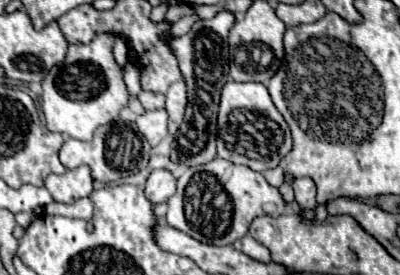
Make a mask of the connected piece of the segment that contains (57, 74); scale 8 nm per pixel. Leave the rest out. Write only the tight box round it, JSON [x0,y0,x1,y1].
[42,33,130,141]

